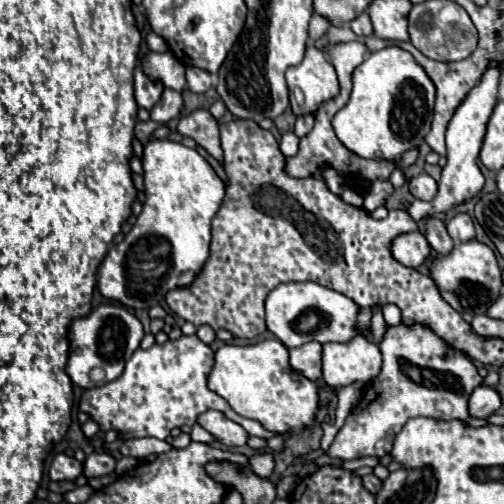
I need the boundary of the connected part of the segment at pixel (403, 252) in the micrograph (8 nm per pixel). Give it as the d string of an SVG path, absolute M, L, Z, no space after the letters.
M418 230L402 234L402 236L398 236L392 242L392 254L394 254L394 258L400 264L410 266L410 268L418 268L420 264L424 264L428 260L430 252L432 252L432 248L430 248L428 240Z

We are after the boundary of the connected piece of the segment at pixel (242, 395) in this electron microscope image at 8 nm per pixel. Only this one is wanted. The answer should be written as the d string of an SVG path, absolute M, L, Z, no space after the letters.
M276 338L248 346L222 346L208 376L208 388L220 394L236 414L260 422L274 434L300 434L316 418L320 402L316 382L290 366L288 348Z

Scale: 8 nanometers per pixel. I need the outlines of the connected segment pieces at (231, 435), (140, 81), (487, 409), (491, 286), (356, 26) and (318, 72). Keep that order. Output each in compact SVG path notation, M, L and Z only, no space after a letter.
M208 410L198 416L198 424L226 446L244 446L248 440L248 432L218 410Z
M136 68L134 72L136 72L136 102L138 106L152 110L162 96L162 88L158 88L158 84L150 84L150 80L142 76L142 68Z
M478 386L470 396L470 416L472 418L488 418L500 408L500 396L494 388Z
M478 240L456 244L452 254L436 258L432 262L432 278L438 284L442 298L460 314L486 314L486 310L498 300L502 288L500 266L496 266L496 256L492 248L480 244Z
M362 12L360 16L356 16L356 18L350 22L350 26L352 26L352 30L356 32L356 36L370 36L370 34L374 34L368 12Z
M308 46L304 60L298 66L286 70L286 82L290 92L294 88L300 88L304 94L304 104L292 106L294 114L316 112L322 102L338 94L338 80L334 66L316 46Z

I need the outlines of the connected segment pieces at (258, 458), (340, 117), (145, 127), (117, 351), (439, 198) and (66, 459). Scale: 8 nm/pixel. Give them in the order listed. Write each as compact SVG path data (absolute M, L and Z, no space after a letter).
M256 452L254 456L248 458L248 462L250 462L250 468L256 474L262 474L262 476L272 474L272 470L274 470L274 456L272 456L272 452Z
M386 46L382 50L370 52L366 60L356 66L352 74L352 94L350 100L336 112L332 118L332 126L336 130L336 136L340 142L352 150L354 154L362 158L374 158L374 160L384 160L384 158L398 158L406 150L414 148L424 140L424 136L430 130L432 124L432 108L436 100L436 88L424 68L412 58L410 52L402 50L400 46Z
M148 120L146 122L138 121L135 125L134 134L135 137L142 142L142 144L146 144L152 136L153 130L158 128L160 125L152 120Z
M102 304L96 310L92 310L88 316L74 320L68 326L68 362L66 362L66 374L72 378L72 382L80 388L90 388L96 386L90 382L88 372L92 368L102 368L106 372L104 382L110 382L118 378L134 354L134 350L140 346L140 340L144 336L142 324L136 316L132 316L126 308L114 306L114 304Z
M496 60L488 62L488 68L484 70L480 82L468 92L468 96L462 100L462 104L456 108L448 130L446 130L446 146L448 146L448 164L442 170L442 180L440 180L440 188L434 200L430 202L422 202L422 200L414 200L408 208L410 218L424 220L428 216L436 216L442 212L448 212L452 206L470 200L472 196L476 196L482 186L484 186L484 176L478 168L478 154L480 154L480 146L482 146L482 138L486 134L486 124L488 118L492 114L492 108L496 104L496 92L498 92L498 84L500 84L500 76L502 76L502 66Z
M58 454L50 466L50 480L76 480L80 474L82 462L66 454Z

